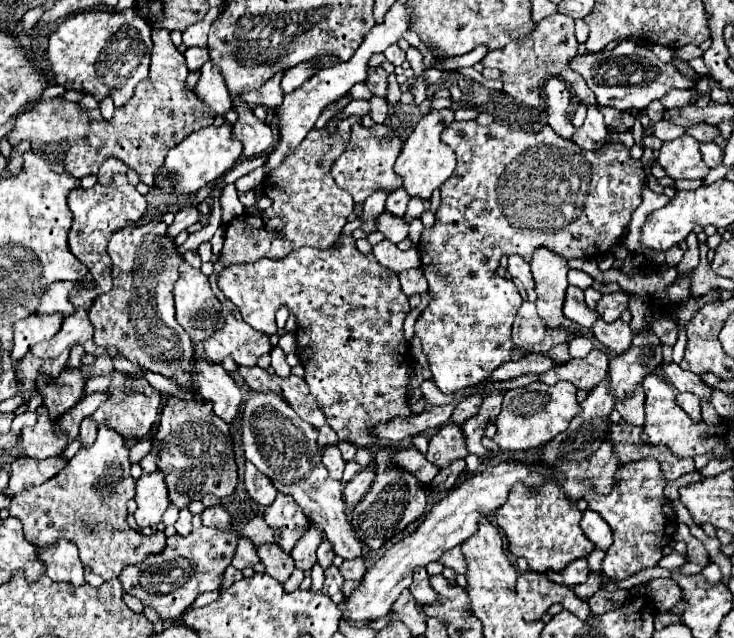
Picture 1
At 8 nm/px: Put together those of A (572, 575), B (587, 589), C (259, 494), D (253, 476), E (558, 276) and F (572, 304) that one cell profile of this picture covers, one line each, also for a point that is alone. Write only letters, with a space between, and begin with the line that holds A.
A
B
C D
E
F

